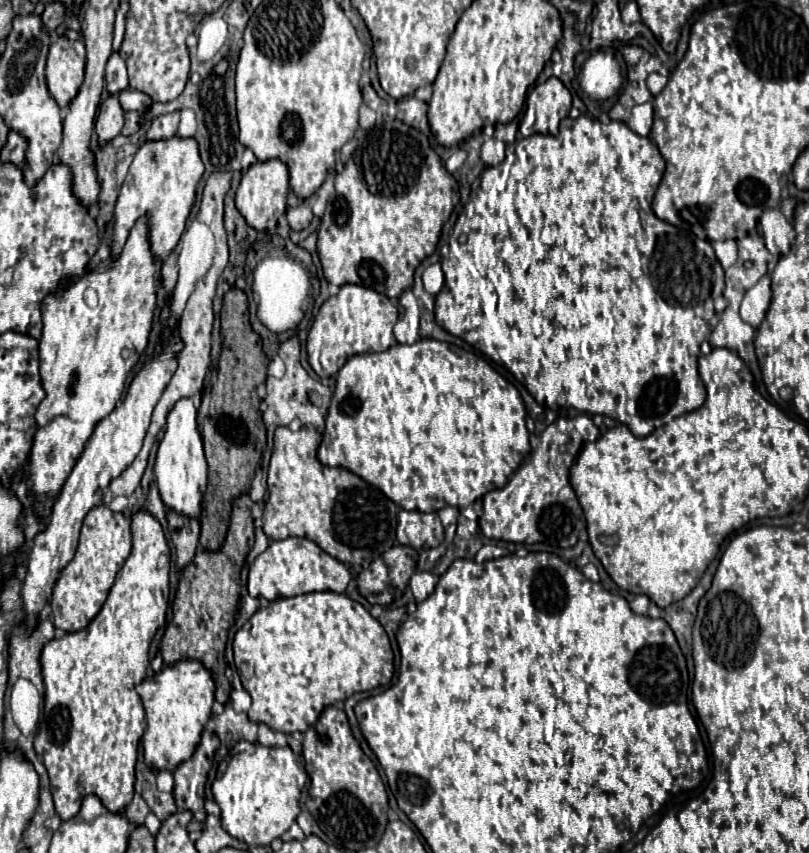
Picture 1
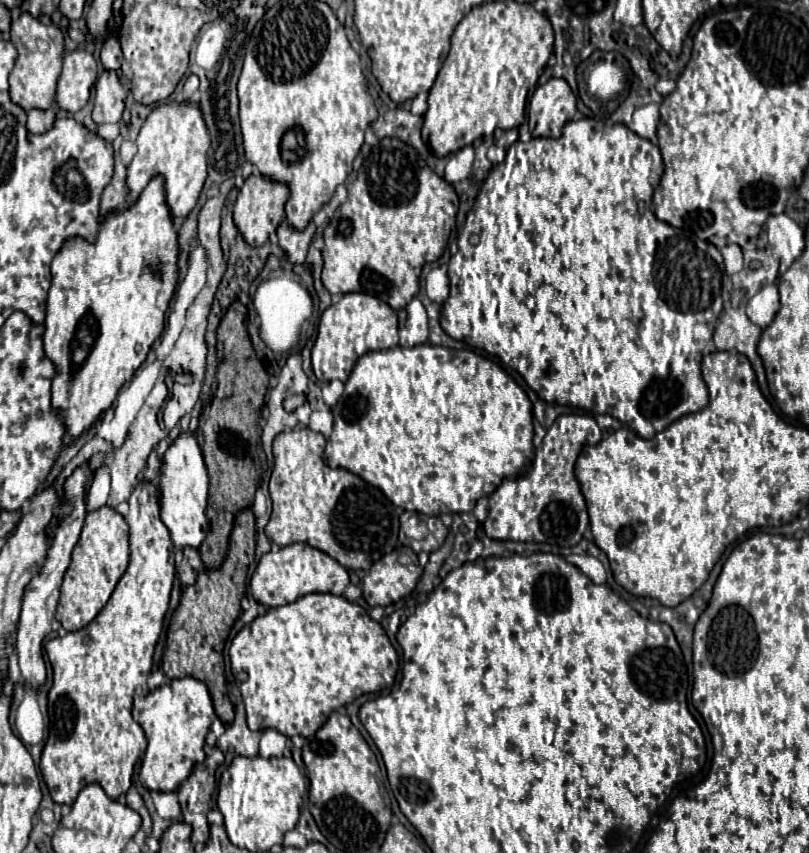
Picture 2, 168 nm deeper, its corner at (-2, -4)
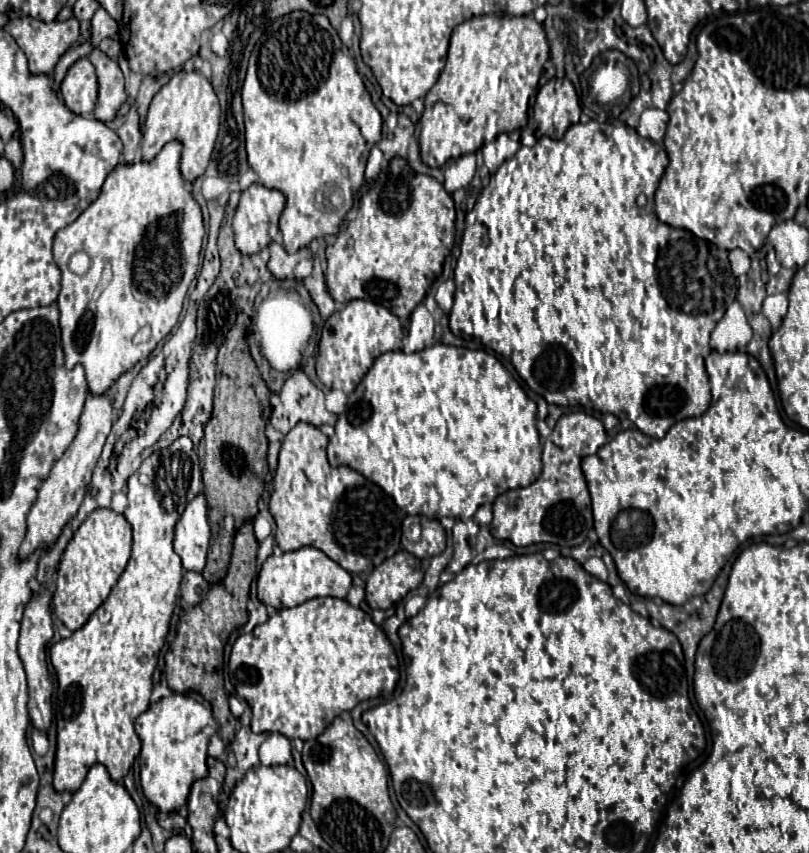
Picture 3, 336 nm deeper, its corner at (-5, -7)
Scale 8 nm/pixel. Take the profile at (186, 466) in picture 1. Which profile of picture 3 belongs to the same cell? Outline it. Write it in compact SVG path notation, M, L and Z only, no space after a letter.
M197 493L185 507L181 519L175 525L173 547L181 557L185 569L203 571L205 557L209 551L211 529L207 521L207 499L203 493Z

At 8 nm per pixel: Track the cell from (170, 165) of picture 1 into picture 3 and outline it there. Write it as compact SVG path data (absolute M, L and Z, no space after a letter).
M181 71L151 101L151 107L149 107L145 125L143 125L143 147L141 147L143 161L153 161L155 155L165 147L165 143L179 141L183 145L181 175L183 175L185 183L195 183L195 179L201 177L209 165L209 159L211 159L211 153L215 147L215 139L217 139L217 131L219 131L219 101L217 101L217 95L215 95L211 83L197 71Z

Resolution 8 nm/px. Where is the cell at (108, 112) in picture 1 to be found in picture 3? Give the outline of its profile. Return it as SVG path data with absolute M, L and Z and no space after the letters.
M98 47L94 48L93 53L89 55L89 61L95 65L99 77L99 97L95 103L93 117L103 123L113 121L117 117L119 107L127 101L123 73L117 61L107 59L107 55L103 55Z

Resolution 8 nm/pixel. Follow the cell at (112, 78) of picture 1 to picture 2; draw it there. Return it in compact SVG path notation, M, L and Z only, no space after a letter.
M110 34L108 40L104 40L102 50L100 50L100 60L102 60L106 70L118 70L120 68L122 50L120 50L120 42L114 34Z

